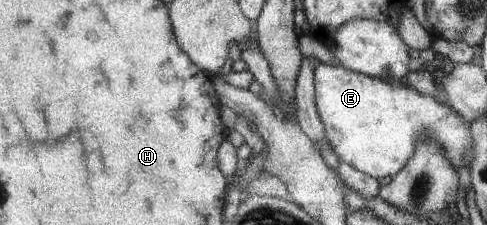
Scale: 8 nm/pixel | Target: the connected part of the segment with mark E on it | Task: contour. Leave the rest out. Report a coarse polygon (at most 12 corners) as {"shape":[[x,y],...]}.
{"shape":[[315,68],[318,114],[337,157],[373,179],[435,137],[455,171],[470,124],[443,101]]}

